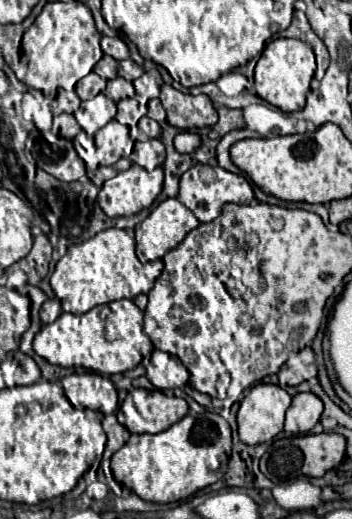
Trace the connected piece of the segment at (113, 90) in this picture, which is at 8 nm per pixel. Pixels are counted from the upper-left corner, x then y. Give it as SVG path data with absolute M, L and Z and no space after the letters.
M118 76L113 80L109 80L106 86L106 96L110 96L112 100L122 100L132 98L136 95L133 83Z

